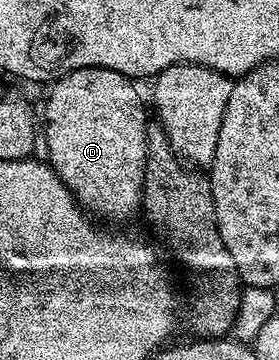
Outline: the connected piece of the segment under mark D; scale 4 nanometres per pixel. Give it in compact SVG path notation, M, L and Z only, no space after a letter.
M82 67L76 71L71 71L67 75L63 75L60 79L56 79L50 84L51 91L45 95L45 117L41 122L41 128L45 133L45 138L49 141L49 162L51 168L55 170L61 177L61 181L71 190L75 196L76 203L83 208L84 211L92 216L98 217L100 220L112 219L112 224L123 225L126 219L131 219L141 211L143 201L143 182L145 181L145 157L147 156L147 125L149 122L149 111L143 108L143 99L139 96L139 91L134 82L128 79L126 75L117 73L113 69L105 69L104 67Z

